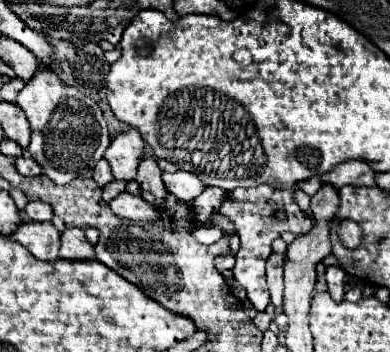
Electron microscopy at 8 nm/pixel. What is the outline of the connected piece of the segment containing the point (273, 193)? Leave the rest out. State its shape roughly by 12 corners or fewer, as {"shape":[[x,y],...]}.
{"shape":[[238,188],[218,214],[240,238],[234,278],[252,306],[270,304],[264,266],[272,240],[312,220],[294,190]]}

